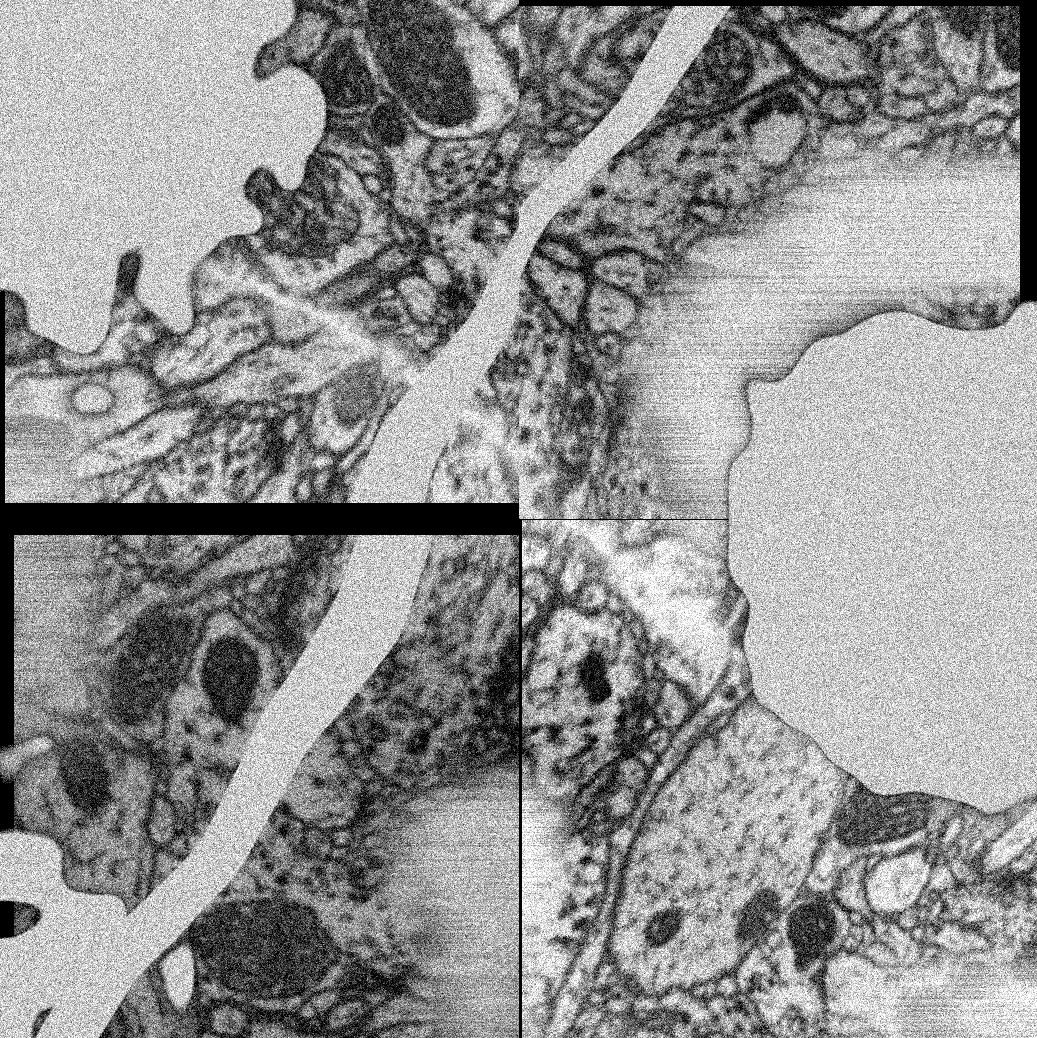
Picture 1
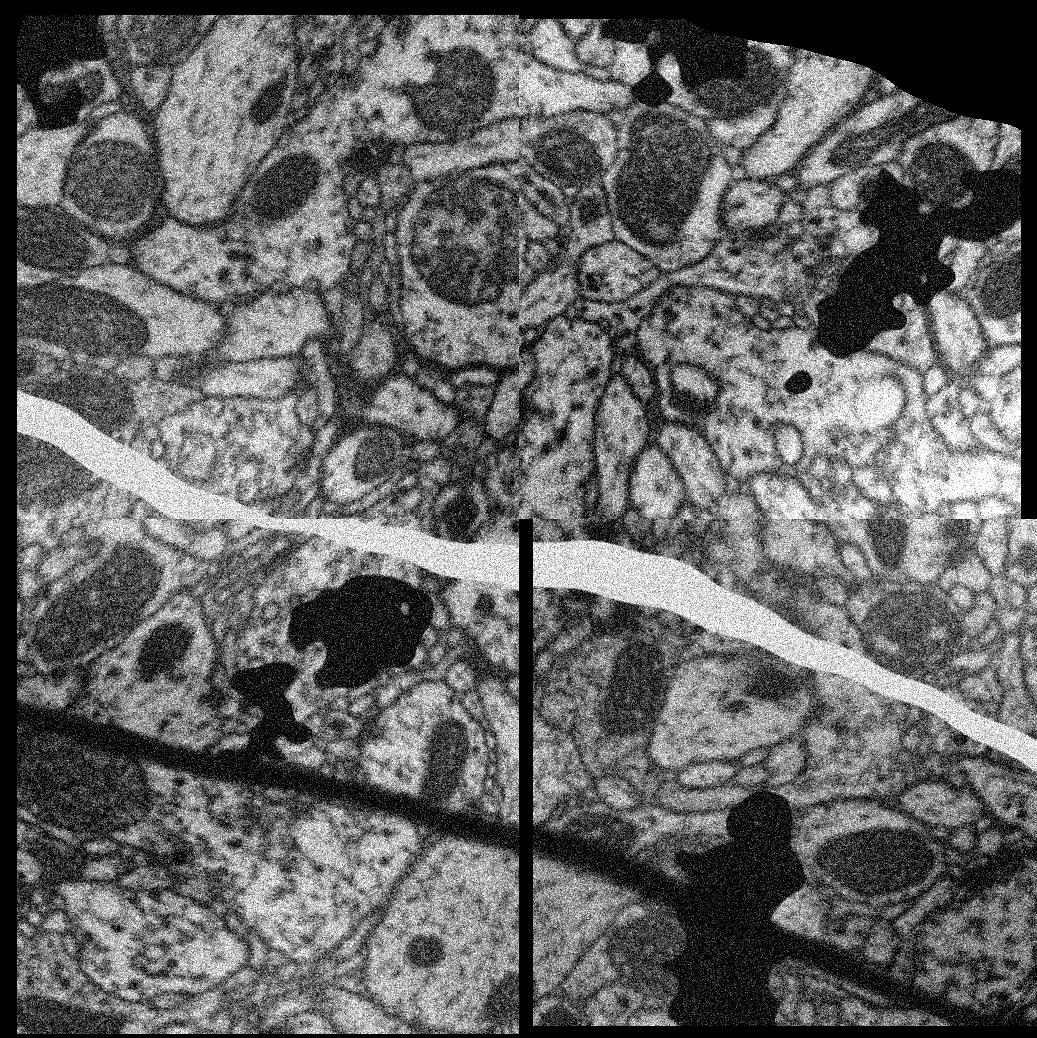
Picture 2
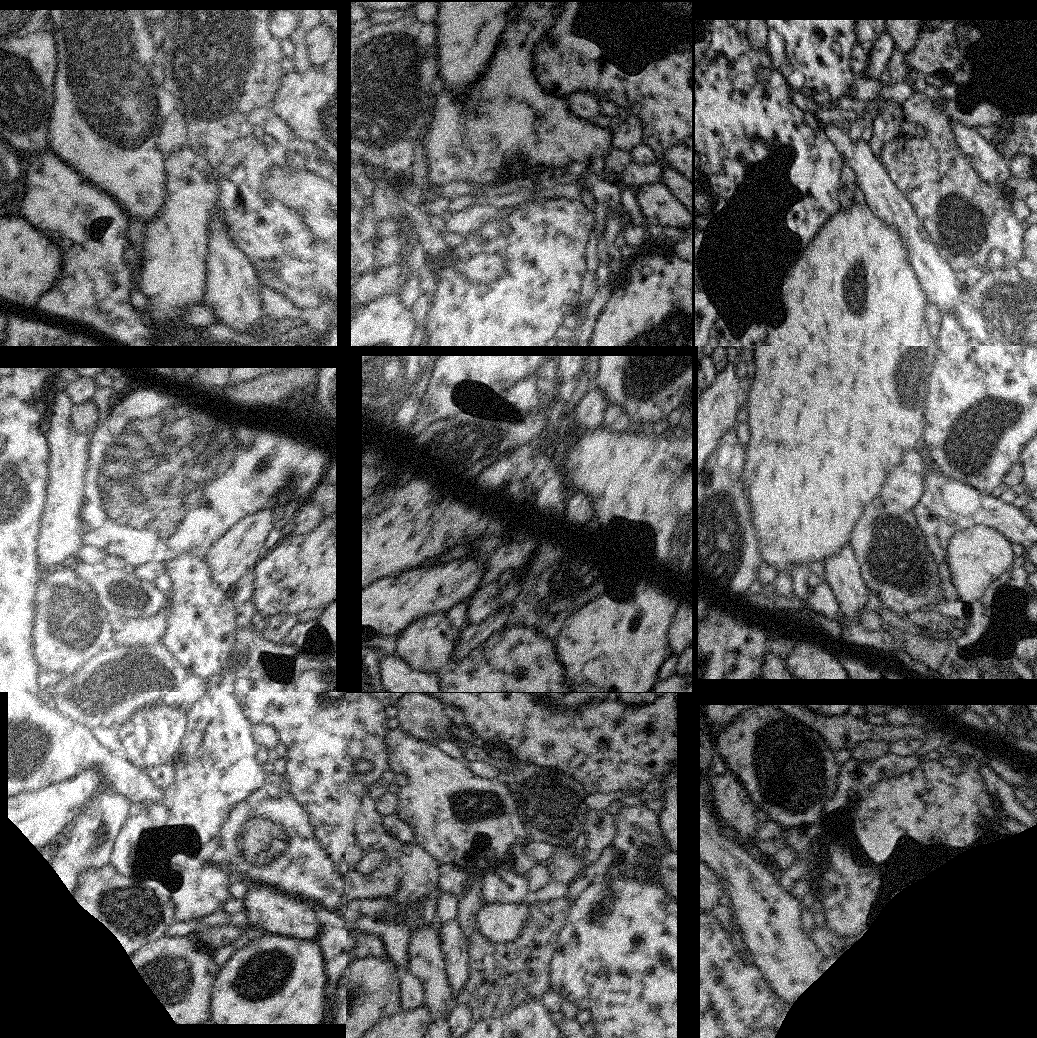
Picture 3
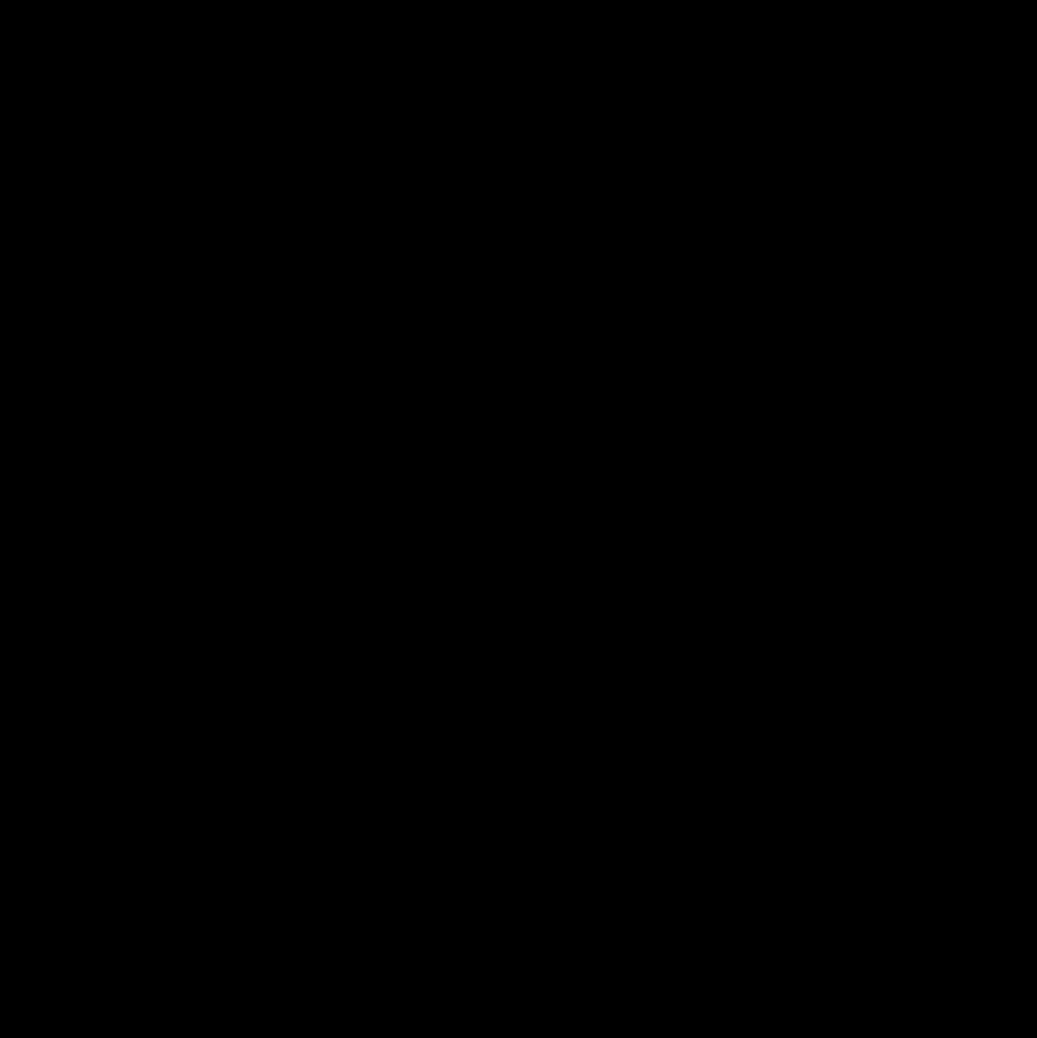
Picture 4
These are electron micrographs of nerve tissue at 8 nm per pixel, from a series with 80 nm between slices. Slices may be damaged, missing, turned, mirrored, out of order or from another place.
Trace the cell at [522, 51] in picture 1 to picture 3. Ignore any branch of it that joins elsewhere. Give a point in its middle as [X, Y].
[152, 735]

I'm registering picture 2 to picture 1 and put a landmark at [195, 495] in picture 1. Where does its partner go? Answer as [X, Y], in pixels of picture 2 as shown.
[229, 459]

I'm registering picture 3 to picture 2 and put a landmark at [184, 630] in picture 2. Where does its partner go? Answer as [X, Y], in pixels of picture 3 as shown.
[449, 169]

